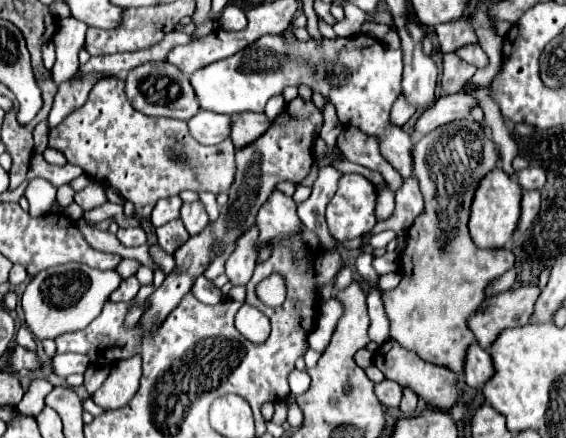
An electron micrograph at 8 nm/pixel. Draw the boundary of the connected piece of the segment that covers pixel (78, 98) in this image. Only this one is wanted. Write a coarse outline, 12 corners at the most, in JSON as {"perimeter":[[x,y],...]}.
{"perimeter":[[78,74],[58,88],[48,116],[58,126],[86,102],[100,74]]}

